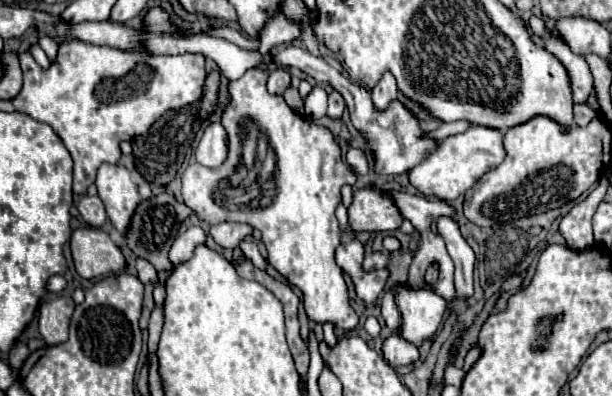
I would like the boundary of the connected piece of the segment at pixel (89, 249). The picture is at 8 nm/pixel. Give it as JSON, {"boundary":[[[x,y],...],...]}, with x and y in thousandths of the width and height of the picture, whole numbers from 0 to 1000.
{"boundary":[[[124,578],[114,598],[114,629],[121,649],[121,674],[137,705],[193,689],[206,674],[199,634],[167,578]]]}

